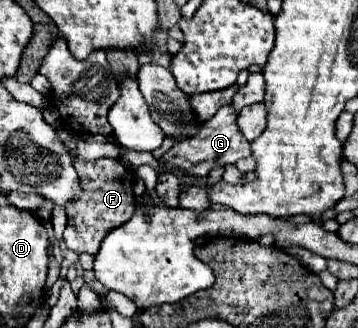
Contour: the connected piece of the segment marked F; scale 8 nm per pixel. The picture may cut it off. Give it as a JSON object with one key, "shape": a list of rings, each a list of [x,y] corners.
{"shape":[[[75,158],[75,168],[79,170],[79,176],[83,180],[85,194],[67,208],[67,228],[65,228],[63,240],[67,248],[73,252],[97,254],[101,240],[107,236],[107,232],[121,226],[133,216],[135,172],[131,168],[125,168],[121,160],[111,160],[111,158],[101,158],[93,164]]]}

